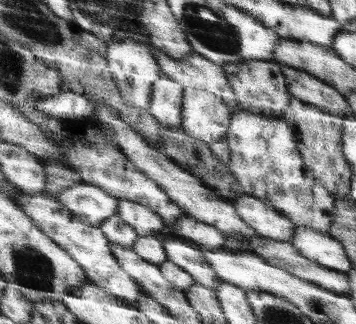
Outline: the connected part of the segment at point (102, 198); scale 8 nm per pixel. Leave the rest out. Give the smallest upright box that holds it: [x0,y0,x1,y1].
[59,182,120,226]

